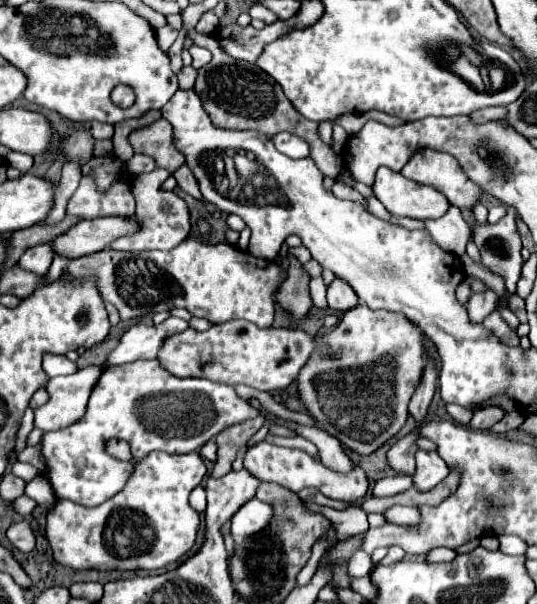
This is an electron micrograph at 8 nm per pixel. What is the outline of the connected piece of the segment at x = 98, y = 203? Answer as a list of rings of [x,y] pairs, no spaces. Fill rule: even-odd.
[[[83,176],[77,192],[69,198],[67,214],[83,214],[85,218],[135,214],[135,198],[129,190],[127,180],[115,182],[109,192],[97,192],[95,182]]]

